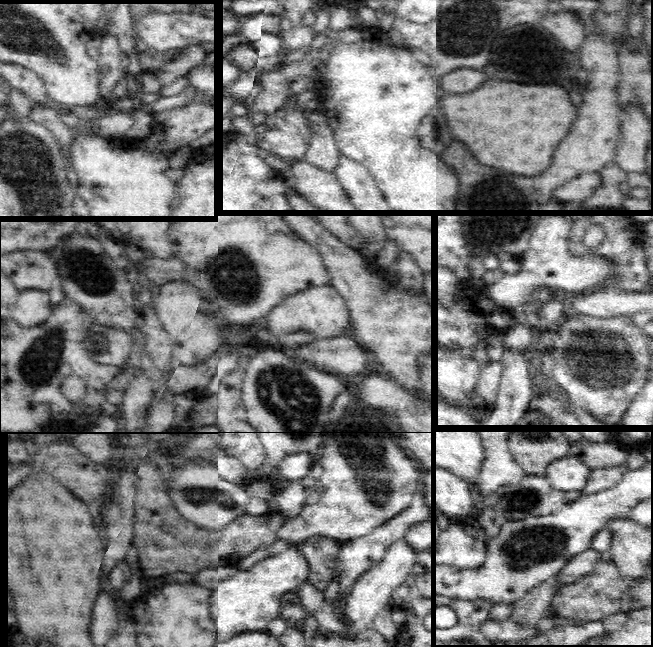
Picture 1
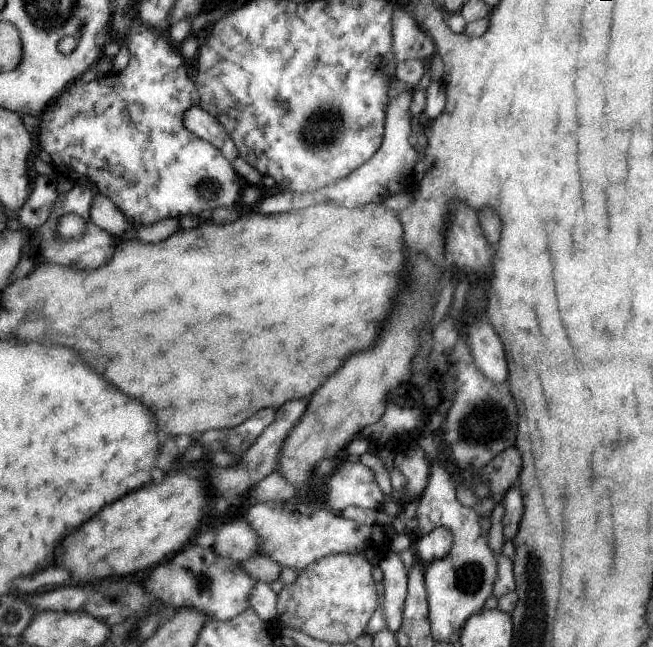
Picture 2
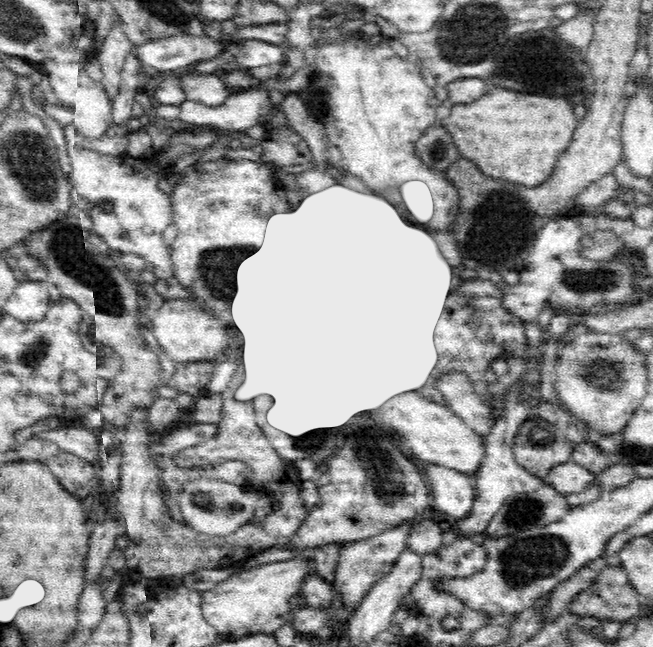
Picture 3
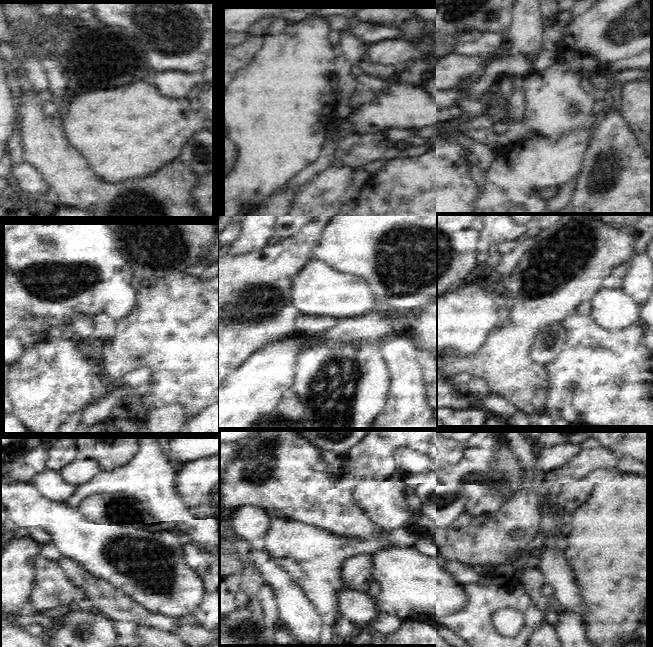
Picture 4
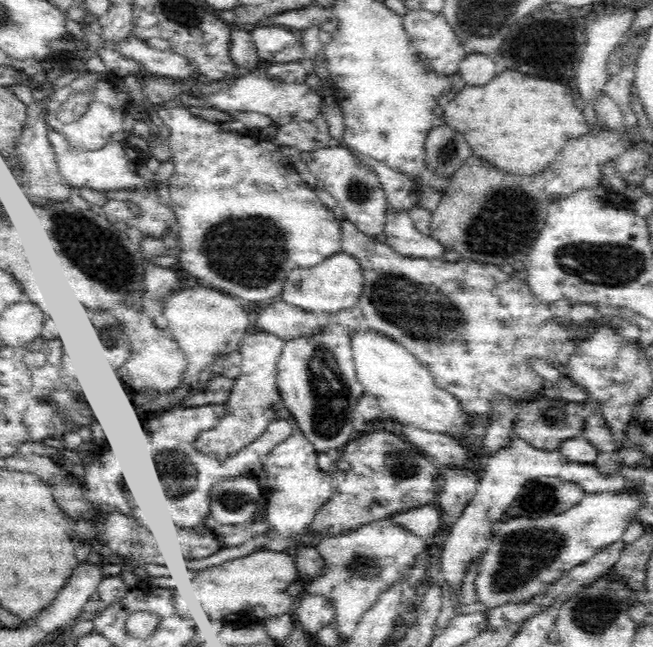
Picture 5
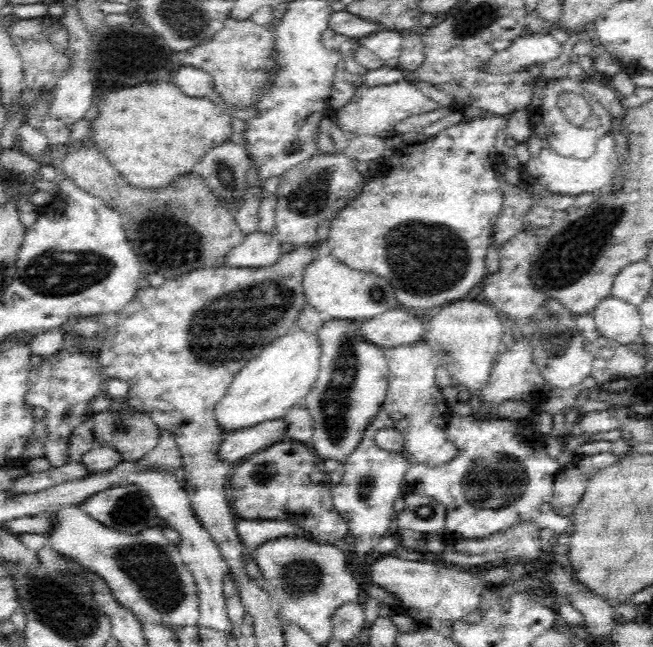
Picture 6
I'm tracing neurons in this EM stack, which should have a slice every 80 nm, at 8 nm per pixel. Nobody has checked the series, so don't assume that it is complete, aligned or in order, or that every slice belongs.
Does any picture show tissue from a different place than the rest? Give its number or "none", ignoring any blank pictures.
2

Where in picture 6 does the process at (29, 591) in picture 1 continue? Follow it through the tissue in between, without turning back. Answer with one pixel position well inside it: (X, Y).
(631, 527)

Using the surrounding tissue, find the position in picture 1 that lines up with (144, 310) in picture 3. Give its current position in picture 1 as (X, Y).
(145, 296)

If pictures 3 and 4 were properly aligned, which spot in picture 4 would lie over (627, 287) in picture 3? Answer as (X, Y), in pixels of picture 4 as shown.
(21, 286)

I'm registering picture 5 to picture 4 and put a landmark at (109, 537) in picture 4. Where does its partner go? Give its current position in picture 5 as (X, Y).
(570, 523)

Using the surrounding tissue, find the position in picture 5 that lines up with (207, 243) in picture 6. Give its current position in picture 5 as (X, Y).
(456, 237)

